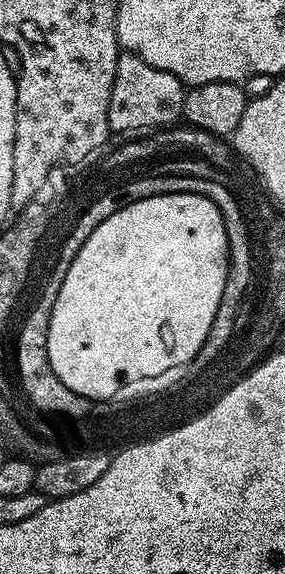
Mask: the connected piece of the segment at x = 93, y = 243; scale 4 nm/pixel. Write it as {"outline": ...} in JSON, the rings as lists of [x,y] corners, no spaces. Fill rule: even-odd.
{"outline":[[[164,193],[158,197],[143,198],[142,201],[133,201],[120,208],[117,212],[103,219],[95,231],[79,247],[79,255],[71,263],[70,269],[63,279],[61,288],[61,301],[54,304],[53,332],[54,332],[54,358],[62,368],[63,375],[67,379],[83,387],[83,391],[111,391],[117,389],[117,384],[126,381],[133,373],[154,373],[157,365],[165,365],[165,359],[169,359],[169,365],[173,365],[173,357],[183,357],[183,349],[193,349],[197,333],[205,331],[205,317],[213,317],[215,308],[215,295],[220,295],[225,280],[229,274],[229,236],[225,230],[225,220],[211,203],[203,195],[194,193]]]}

